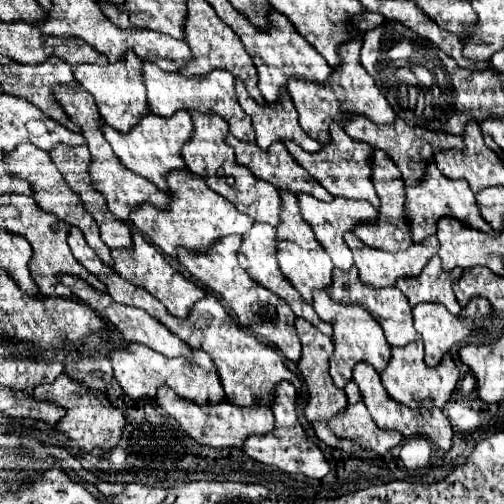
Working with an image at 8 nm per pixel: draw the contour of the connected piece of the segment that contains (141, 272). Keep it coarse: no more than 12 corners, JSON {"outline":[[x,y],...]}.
{"outline":[[141,234],[113,248],[113,270],[185,316],[205,288]]}

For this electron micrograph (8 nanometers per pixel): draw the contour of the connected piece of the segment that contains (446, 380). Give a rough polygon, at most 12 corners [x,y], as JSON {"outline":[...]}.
{"outline":[[423,342],[391,346],[381,380],[393,400],[443,408],[459,370],[445,354],[423,362]]}

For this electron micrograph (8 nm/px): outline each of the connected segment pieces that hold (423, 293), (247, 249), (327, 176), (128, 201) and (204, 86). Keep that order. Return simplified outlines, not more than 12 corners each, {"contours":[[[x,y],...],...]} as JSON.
{"contours":[[[433,256],[417,276],[397,278],[411,306],[445,304],[461,312],[453,282],[461,270],[445,272]],[[255,222],[239,248],[243,270],[291,304],[295,316],[321,332],[313,306],[277,272],[277,240],[271,224]],[[329,124],[331,142],[293,158],[333,196],[379,204],[371,146]],[[117,156],[95,158],[89,176],[107,208],[127,220],[131,206],[169,204],[153,182]],[[143,62],[151,112],[213,110],[235,138],[255,142],[233,74],[165,72]]]}

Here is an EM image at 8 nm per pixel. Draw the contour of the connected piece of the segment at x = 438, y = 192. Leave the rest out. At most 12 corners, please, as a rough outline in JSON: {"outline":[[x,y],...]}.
{"outline":[[429,160],[421,180],[405,186],[411,238],[437,232],[457,216],[493,236],[465,180],[451,180]]}

